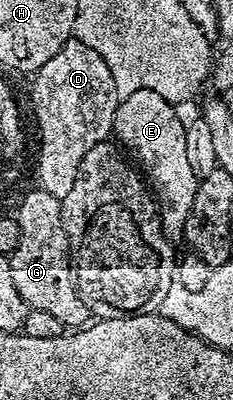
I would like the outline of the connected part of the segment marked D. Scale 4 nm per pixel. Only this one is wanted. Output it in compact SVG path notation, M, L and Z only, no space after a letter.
M78 40L66 42L61 48L61 52L57 52L57 56L53 56L40 70L35 71L33 81L35 83L31 86L31 106L35 109L35 122L39 125L39 159L35 162L35 174L39 177L37 186L38 189L49 192L49 196L57 196L62 199L69 196L69 191L73 189L73 180L77 180L77 172L81 168L81 160L85 160L85 152L89 152L89 148L108 141L112 137L115 128L115 109L119 106L121 95L115 90L113 72L109 72L109 64L105 64L105 60L101 60L101 56L97 56L97 52L93 52L93 48L89 48Z

